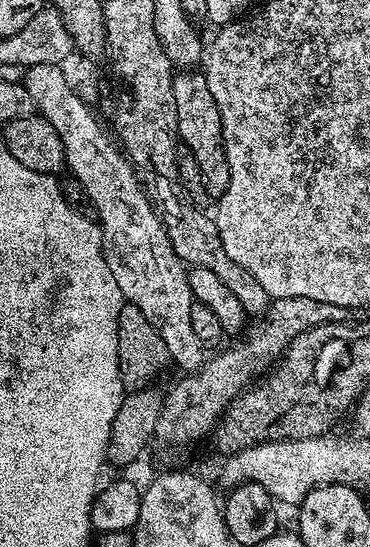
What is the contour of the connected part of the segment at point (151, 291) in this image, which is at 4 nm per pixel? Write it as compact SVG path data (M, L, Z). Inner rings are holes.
M60 64L32 65L25 69L24 74L24 83L28 94L32 94L37 115L52 122L56 134L60 134L60 142L64 142L64 158L69 175L78 180L80 186L84 186L87 201L92 208L94 204L95 210L98 211L96 220L102 230L102 253L108 262L108 270L112 270L112 278L116 278L116 286L120 286L123 301L135 304L144 313L144 318L148 318L148 322L156 326L160 338L164 338L164 346L171 361L175 365L178 363L183 368L183 373L195 372L204 363L204 349L200 338L196 338L196 333L192 331L192 306L196 297L188 286L188 268L173 252L172 242L169 241L169 235L155 205L150 205L149 198L142 193L142 188L138 185L139 173L134 164L127 159L115 137L106 128L107 133L102 129L101 122L94 117L94 112L90 109L93 107L87 101L81 100L76 90L72 90L72 86L68 86Z

